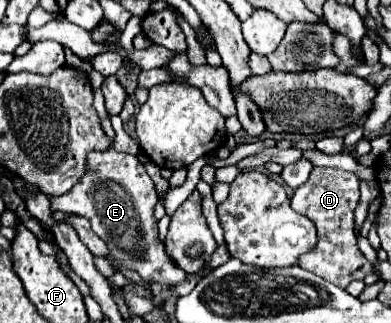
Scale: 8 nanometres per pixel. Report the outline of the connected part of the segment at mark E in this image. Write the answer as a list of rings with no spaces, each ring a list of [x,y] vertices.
[[[113,147],[107,151],[91,151],[87,155],[85,175],[79,183],[69,193],[51,197],[51,203],[53,211],[87,217],[93,231],[107,243],[111,261],[123,269],[135,271],[145,285],[151,287],[153,283],[159,283],[163,287],[175,287],[189,279],[189,273],[169,259],[165,245],[159,239],[159,221],[153,217],[157,205],[155,183],[137,157],[119,153]]]

